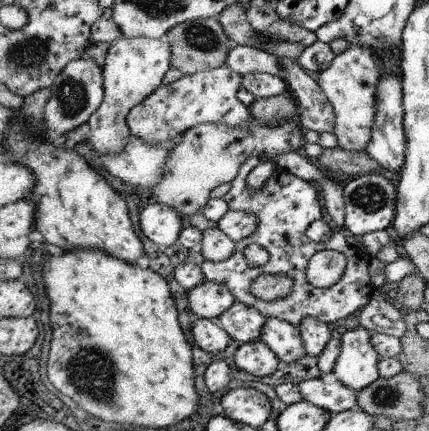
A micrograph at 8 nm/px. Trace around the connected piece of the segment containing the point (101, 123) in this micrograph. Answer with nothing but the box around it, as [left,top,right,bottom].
[89,37,171,155]

